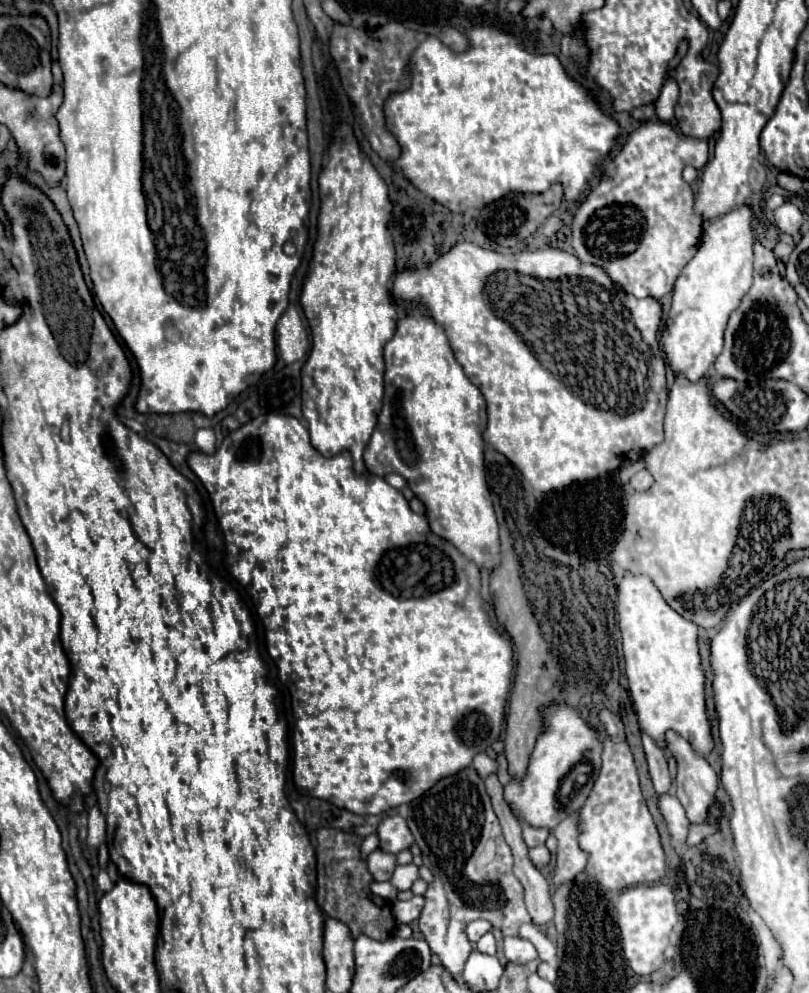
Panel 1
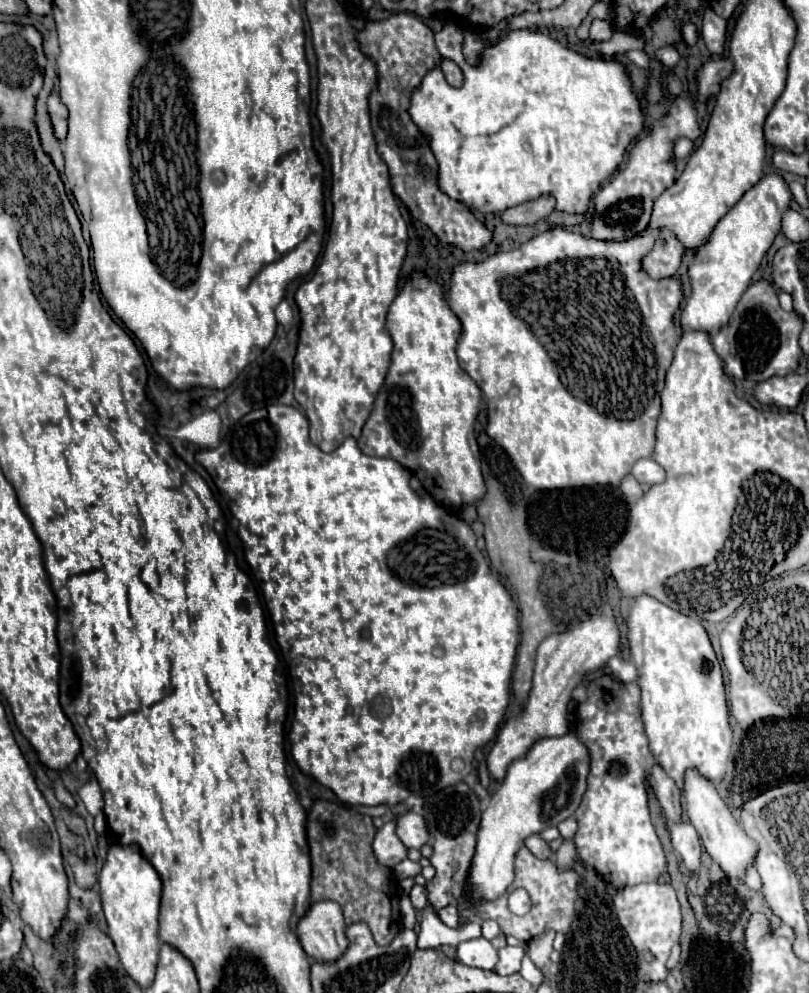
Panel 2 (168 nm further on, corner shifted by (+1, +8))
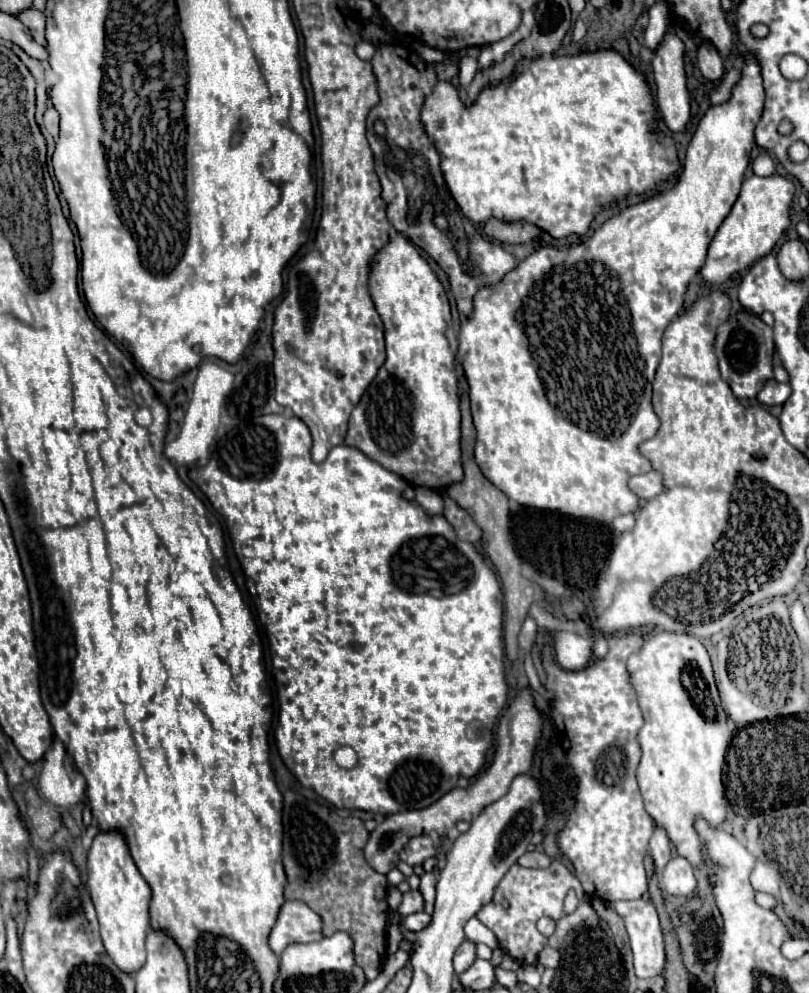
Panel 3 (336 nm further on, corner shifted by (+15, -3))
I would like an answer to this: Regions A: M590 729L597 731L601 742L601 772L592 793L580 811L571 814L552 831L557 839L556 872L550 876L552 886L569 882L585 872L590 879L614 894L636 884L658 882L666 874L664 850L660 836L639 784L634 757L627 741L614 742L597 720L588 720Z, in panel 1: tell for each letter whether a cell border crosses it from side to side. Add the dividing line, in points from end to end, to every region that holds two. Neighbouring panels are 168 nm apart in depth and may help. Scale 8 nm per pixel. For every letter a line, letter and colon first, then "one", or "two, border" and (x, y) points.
A: two, border (577, 813), (577, 844), (587, 855), (584, 871)

